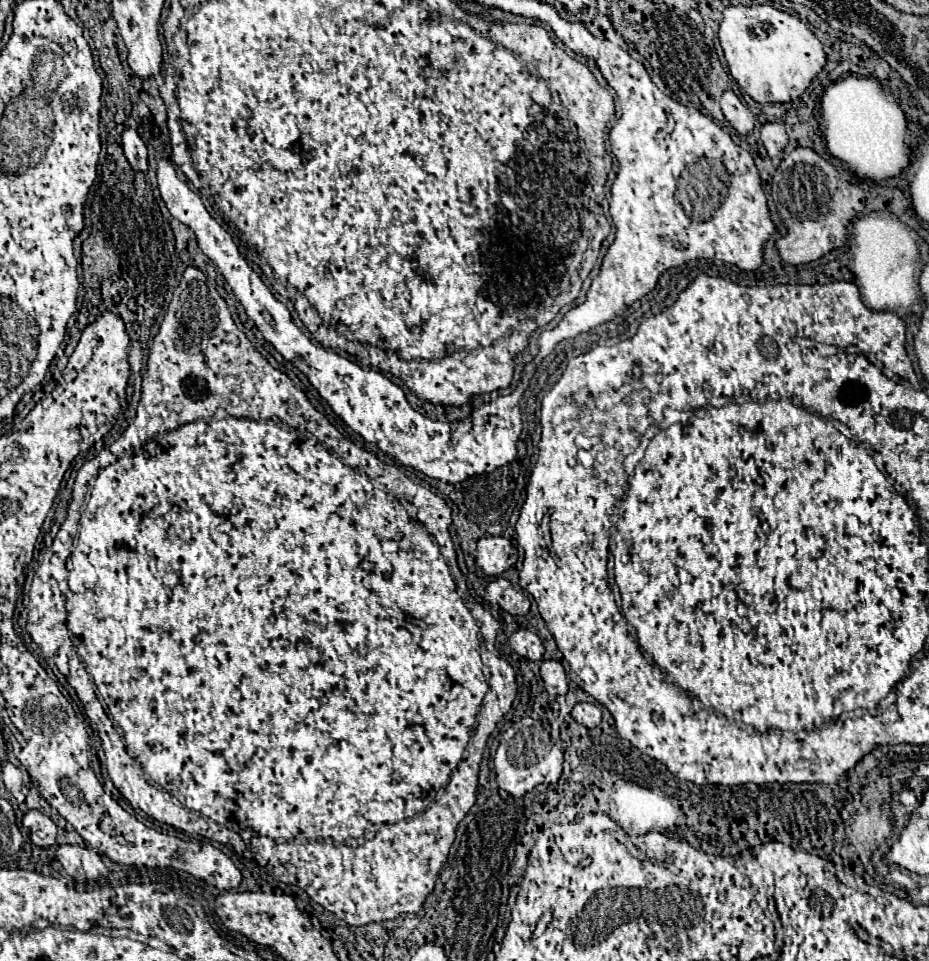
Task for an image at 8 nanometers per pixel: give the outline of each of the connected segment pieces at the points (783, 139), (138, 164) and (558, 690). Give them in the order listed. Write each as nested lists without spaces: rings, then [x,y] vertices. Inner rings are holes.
[[[768,122],[768,124],[764,124],[760,128],[760,140],[762,140],[768,156],[774,158],[774,156],[778,156],[786,148],[788,134],[786,134],[786,130],[784,130],[782,124],[770,124]]]
[[[126,128],[122,134],[122,148],[124,148],[124,156],[130,162],[130,166],[138,172],[148,172],[148,152],[146,152],[146,144],[142,142],[142,138],[138,136],[138,132],[134,128]]]
[[[544,660],[540,668],[540,676],[544,680],[548,694],[566,694],[568,692],[568,680],[562,664],[558,660]]]

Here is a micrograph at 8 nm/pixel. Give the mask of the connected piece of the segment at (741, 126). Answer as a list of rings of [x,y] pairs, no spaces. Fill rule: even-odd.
[[[732,90],[724,92],[724,96],[720,100],[720,106],[722,106],[722,112],[724,112],[726,120],[730,122],[730,126],[738,134],[746,136],[746,134],[750,134],[754,130],[754,122],[756,122],[754,114],[740,102],[740,98]]]

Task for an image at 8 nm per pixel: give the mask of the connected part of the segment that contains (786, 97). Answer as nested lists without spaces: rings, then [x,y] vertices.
[[[730,6],[720,22],[720,44],[730,74],[754,102],[790,102],[802,96],[826,64],[822,42],[806,22],[772,6]]]

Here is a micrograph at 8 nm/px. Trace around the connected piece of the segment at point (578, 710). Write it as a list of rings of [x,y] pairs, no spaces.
[[[588,702],[576,704],[570,714],[572,714],[572,718],[574,718],[578,724],[586,726],[588,730],[596,728],[596,726],[600,724],[600,720],[602,720],[602,710],[600,710],[596,704],[588,704]]]

